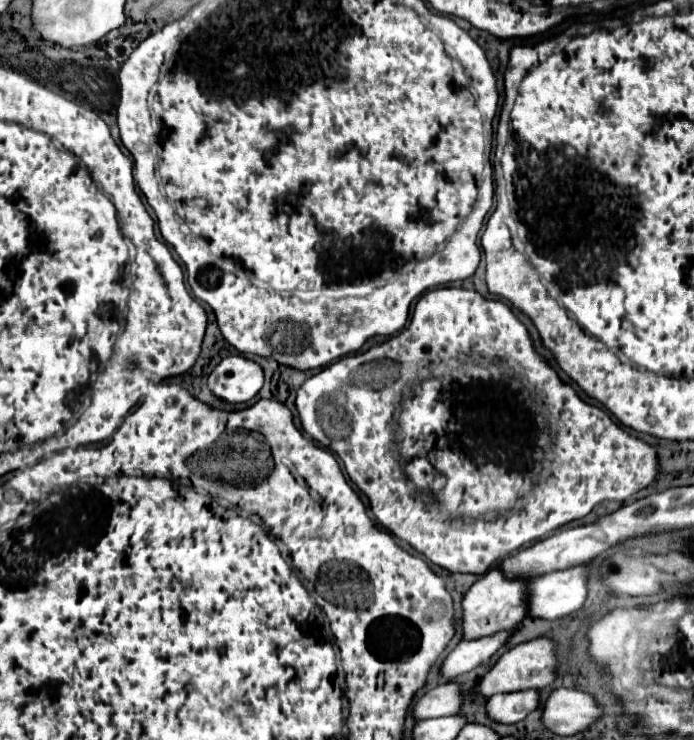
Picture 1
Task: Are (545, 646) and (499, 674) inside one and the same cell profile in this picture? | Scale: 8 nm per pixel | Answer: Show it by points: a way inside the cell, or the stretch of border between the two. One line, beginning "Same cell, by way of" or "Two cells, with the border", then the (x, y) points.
Same cell, by way of (512, 660)

